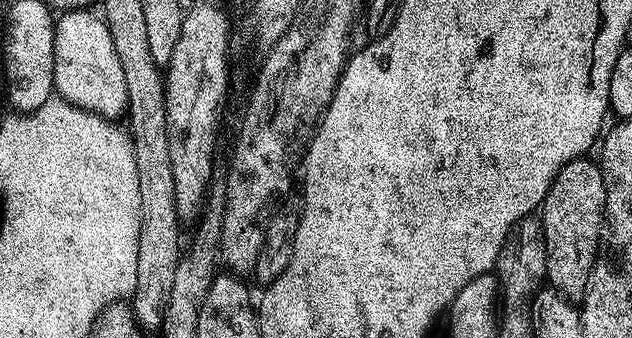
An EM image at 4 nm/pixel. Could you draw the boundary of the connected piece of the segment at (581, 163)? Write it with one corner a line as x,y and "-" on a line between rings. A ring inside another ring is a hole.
580,158
561,166
541,205
543,241
547,251
546,283
560,296
579,298
589,282
589,274
601,247
605,231
605,182
598,163

